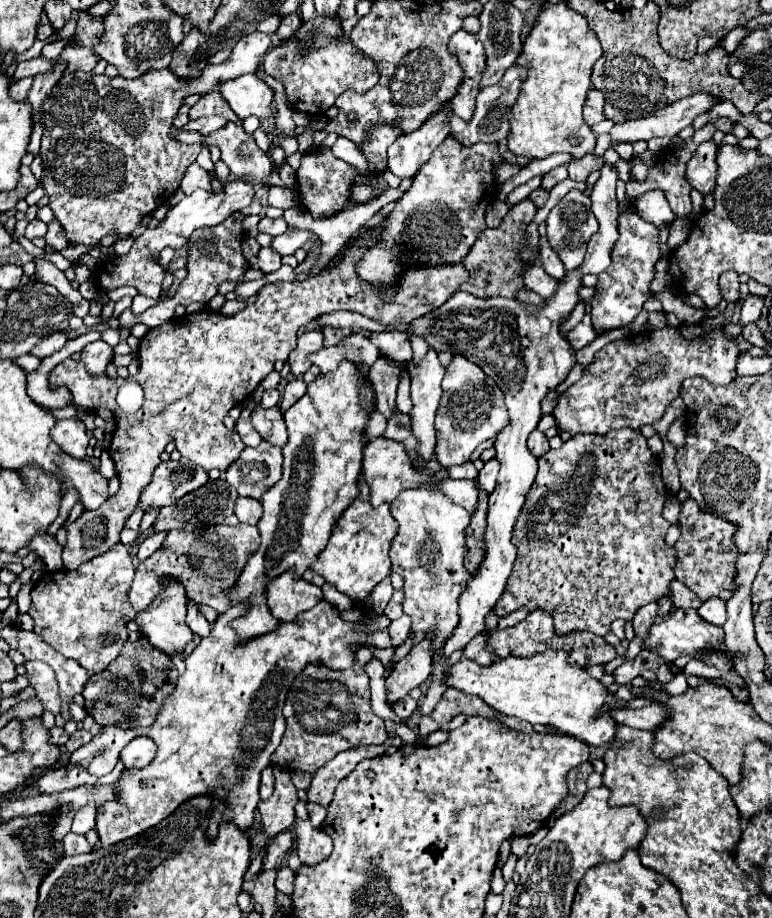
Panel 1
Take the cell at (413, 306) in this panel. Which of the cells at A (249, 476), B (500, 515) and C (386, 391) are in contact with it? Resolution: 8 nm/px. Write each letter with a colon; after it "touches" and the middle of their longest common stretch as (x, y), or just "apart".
A: touches (235, 461)
B: touches (436, 308)
C: apart

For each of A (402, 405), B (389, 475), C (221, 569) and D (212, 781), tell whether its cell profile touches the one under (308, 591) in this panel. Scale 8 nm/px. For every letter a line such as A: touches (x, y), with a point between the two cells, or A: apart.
A: apart
B: apart
C: apart
D: touches (295, 617)

